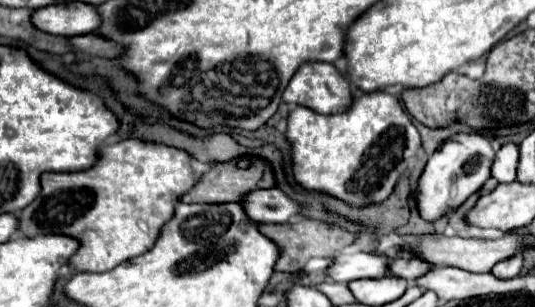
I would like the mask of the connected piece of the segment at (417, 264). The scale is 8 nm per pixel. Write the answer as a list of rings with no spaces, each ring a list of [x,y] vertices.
[[[399,257],[389,263],[389,275],[407,279],[409,283],[413,283],[413,279],[417,279],[417,275],[423,275],[429,269],[431,269],[429,263],[425,263],[423,259],[417,259],[417,257]]]

